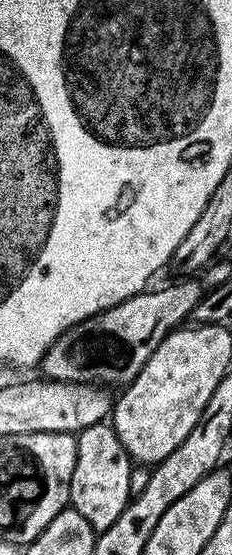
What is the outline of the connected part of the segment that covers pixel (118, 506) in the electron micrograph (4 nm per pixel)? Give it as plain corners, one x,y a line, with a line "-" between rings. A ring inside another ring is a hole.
107,422
90,425
90,429
76,435
76,464
68,497
71,510
82,513
93,531
99,533
110,529
133,498
130,493
133,466
122,441
118,441
118,433

